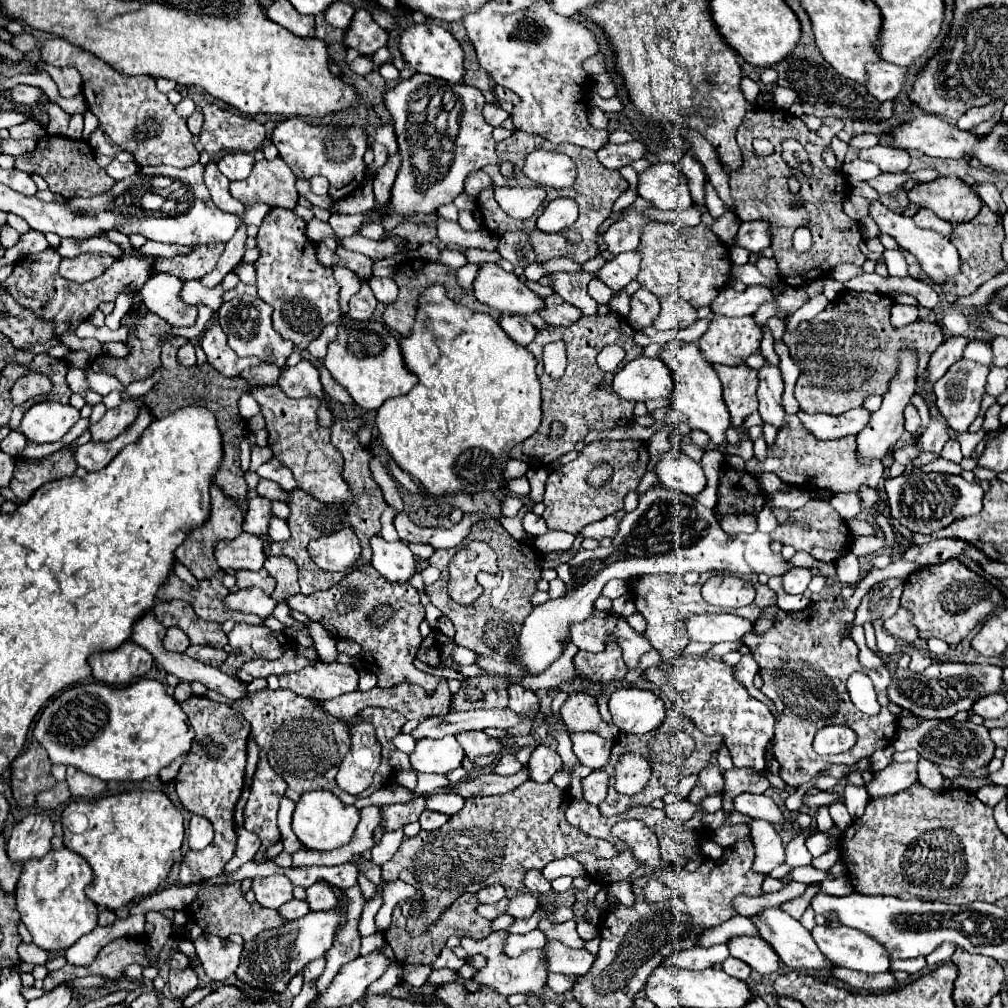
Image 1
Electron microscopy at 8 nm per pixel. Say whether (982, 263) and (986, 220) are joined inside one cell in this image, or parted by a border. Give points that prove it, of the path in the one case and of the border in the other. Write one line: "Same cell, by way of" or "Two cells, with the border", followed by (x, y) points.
Same cell, by way of (981, 262), (991, 225)

